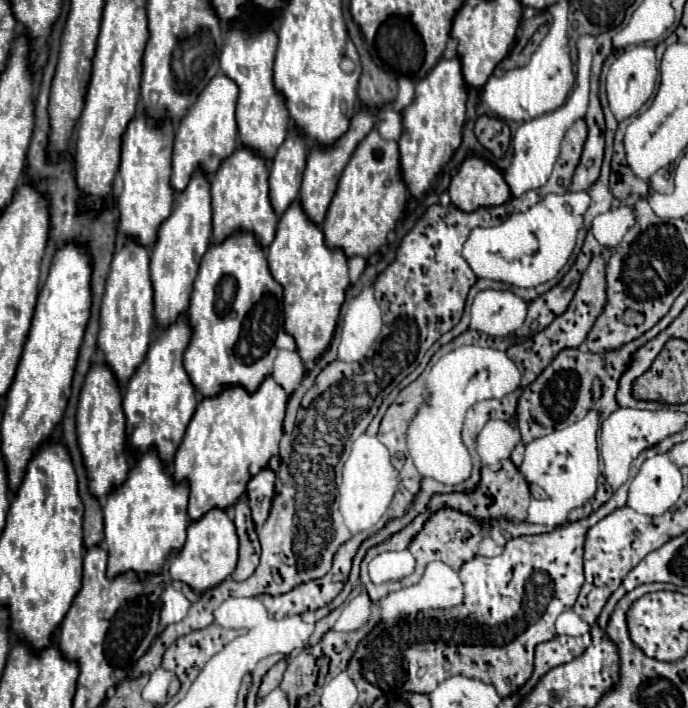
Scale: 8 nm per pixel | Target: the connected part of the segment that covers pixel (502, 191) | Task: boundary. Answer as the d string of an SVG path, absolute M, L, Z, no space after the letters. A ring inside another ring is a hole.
M469 157L461 163L457 175L451 179L449 195L451 203L461 211L503 205L511 199L503 175L479 157Z

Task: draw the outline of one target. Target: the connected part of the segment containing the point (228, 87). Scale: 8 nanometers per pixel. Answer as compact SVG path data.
M215 75L213 81L201 91L197 103L189 113L179 121L175 129L175 145L173 145L173 175L171 187L181 193L189 185L191 177L201 171L211 177L217 173L225 157L233 155L237 149L237 123L235 123L235 103L237 103L237 85L225 75Z

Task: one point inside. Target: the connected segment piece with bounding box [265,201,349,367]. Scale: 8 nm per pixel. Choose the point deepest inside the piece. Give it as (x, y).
(314, 278)

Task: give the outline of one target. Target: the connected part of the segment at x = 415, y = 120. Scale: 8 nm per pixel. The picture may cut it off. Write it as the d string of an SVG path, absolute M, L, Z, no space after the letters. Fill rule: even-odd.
M459 57L451 61L441 59L415 87L415 101L403 111L403 135L399 139L401 151L401 177L413 197L429 193L439 177L445 163L451 161L453 153L461 145L461 129L465 123L465 103L469 89L463 81Z

